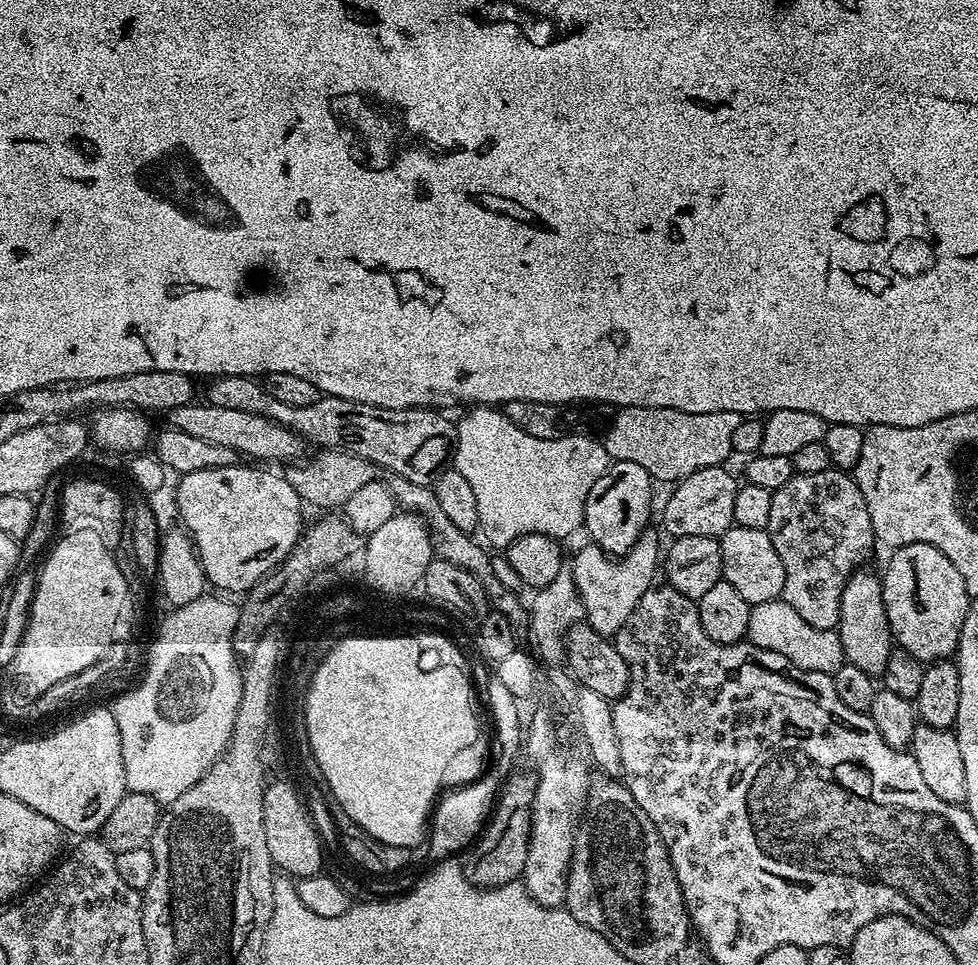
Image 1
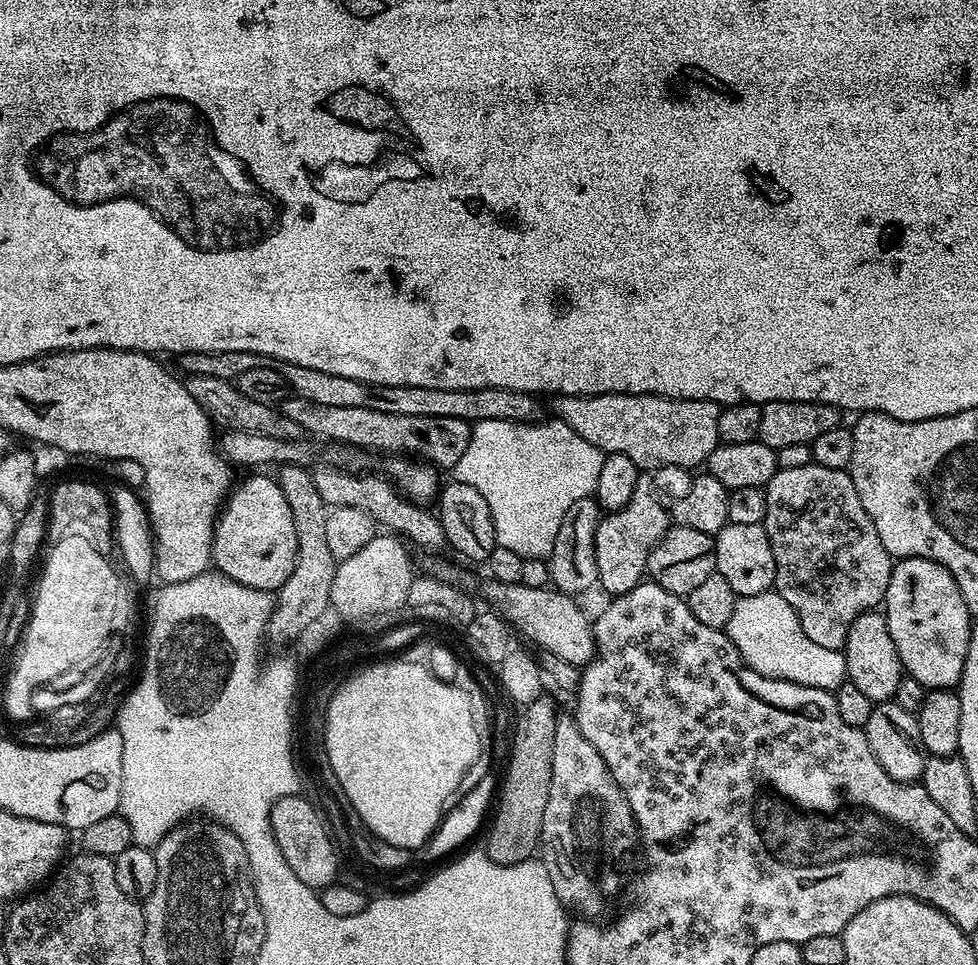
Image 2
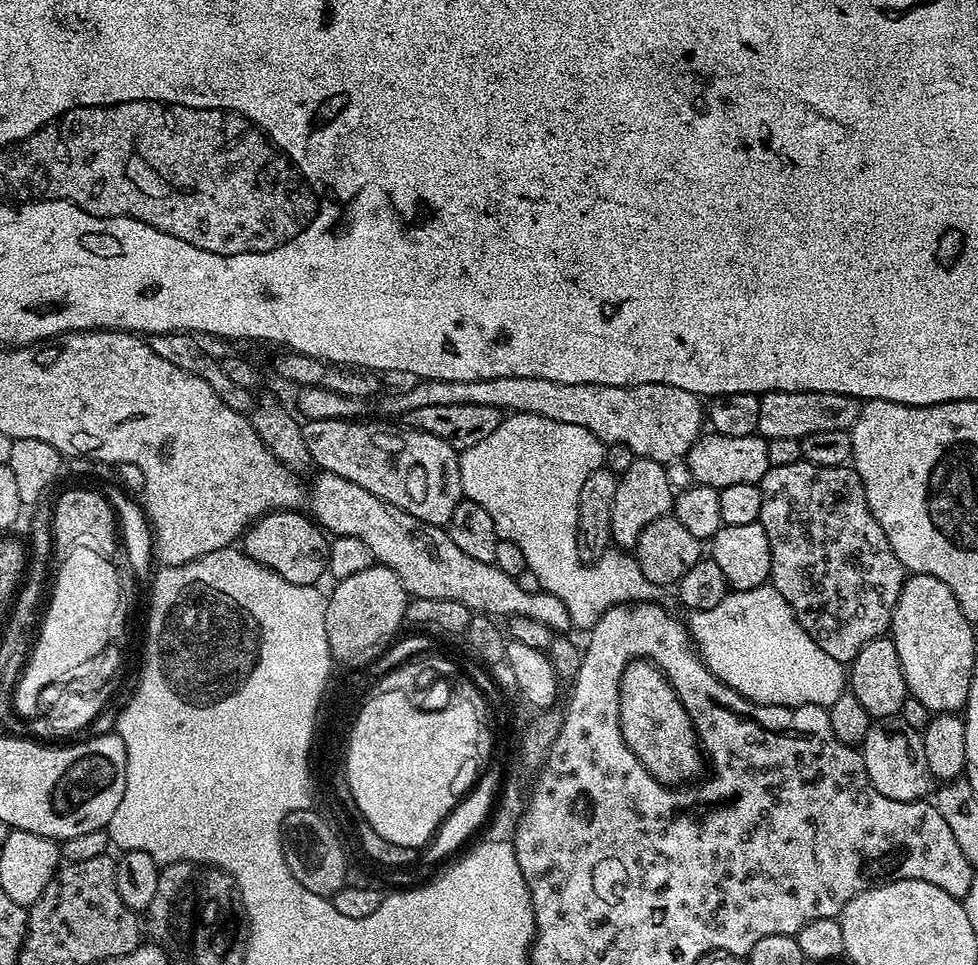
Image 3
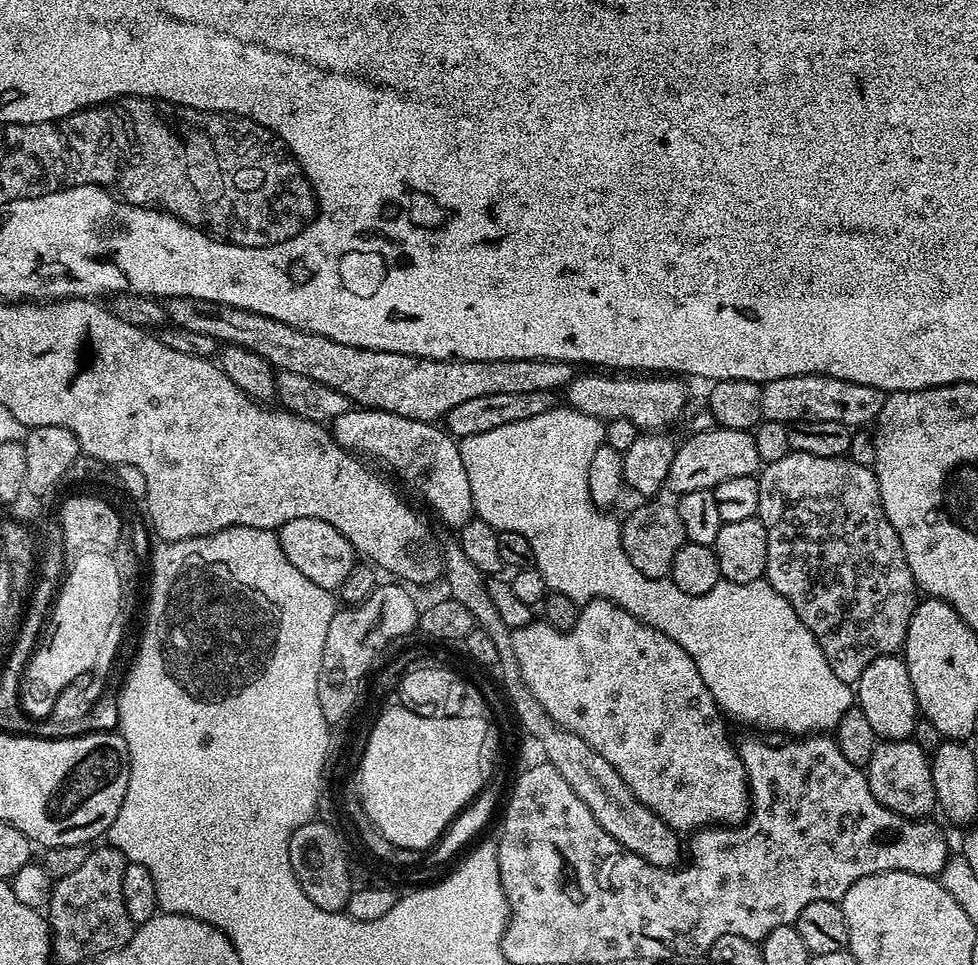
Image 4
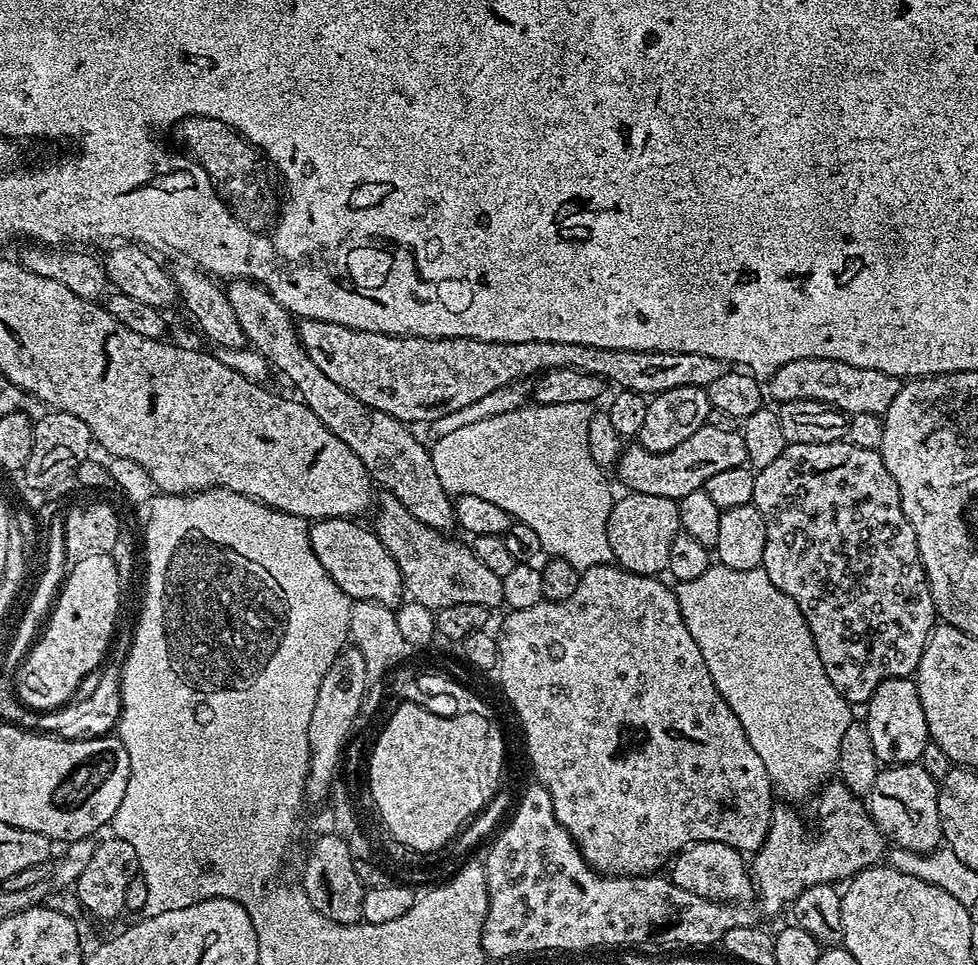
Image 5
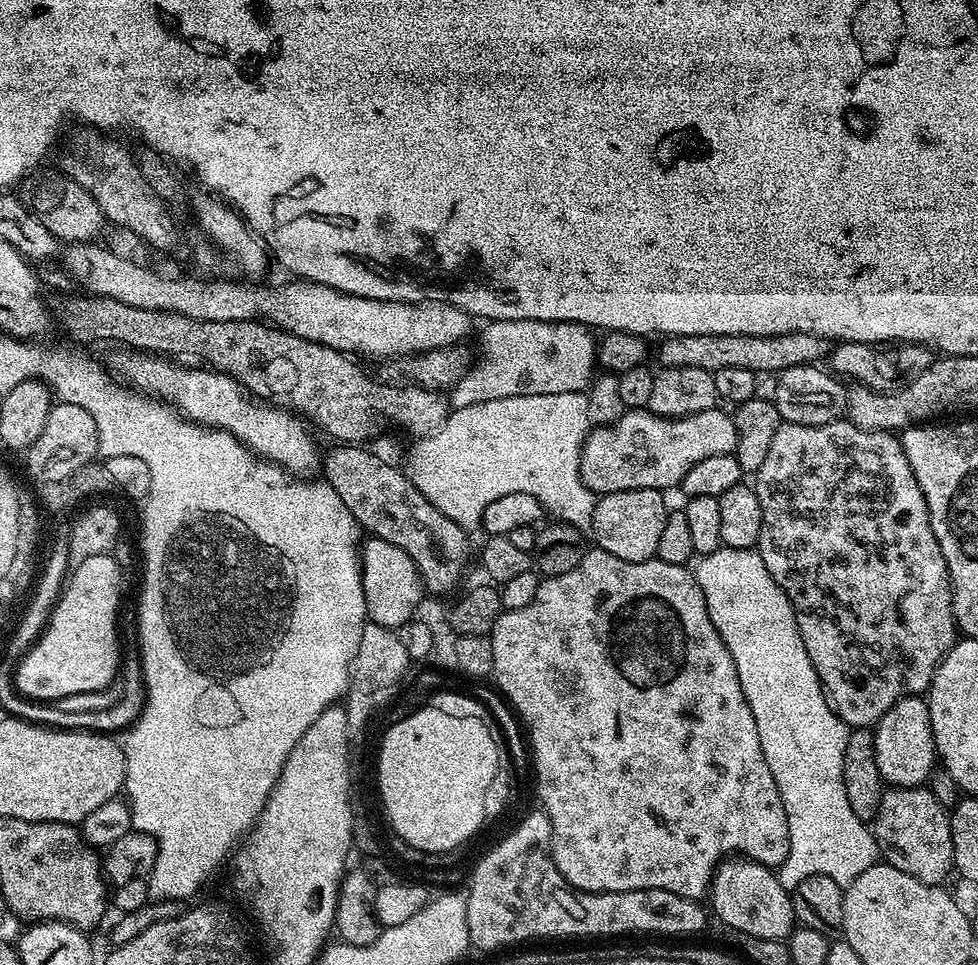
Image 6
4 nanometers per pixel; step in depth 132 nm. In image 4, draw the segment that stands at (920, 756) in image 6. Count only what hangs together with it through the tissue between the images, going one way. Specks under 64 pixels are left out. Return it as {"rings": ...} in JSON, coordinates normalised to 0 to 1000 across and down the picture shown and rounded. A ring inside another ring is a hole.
{"rings":[[[919,679],[894,682],[873,710],[873,725],[901,768],[927,767],[936,760],[939,735],[935,711],[930,711],[930,698]]]}

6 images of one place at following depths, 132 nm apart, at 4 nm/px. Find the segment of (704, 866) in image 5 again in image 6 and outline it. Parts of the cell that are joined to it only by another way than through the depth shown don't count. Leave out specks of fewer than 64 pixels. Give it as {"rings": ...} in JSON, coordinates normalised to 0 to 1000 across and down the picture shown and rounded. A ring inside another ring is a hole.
{"rings":[[[752,887],[737,892],[728,909],[724,935],[736,954],[760,970],[803,975],[814,961],[807,921],[800,918],[790,901],[764,888]]]}

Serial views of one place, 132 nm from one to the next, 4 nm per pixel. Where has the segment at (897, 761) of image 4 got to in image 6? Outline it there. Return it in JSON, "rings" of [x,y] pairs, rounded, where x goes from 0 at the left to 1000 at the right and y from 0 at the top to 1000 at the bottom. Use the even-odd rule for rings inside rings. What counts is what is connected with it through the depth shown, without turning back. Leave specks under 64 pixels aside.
{"rings":[[[909,816],[900,828],[894,853],[891,855],[903,894],[922,902],[922,906],[930,906],[930,910],[939,910],[939,914],[964,917],[969,903],[972,905],[975,899],[969,847],[966,834],[955,827],[952,816]]]}

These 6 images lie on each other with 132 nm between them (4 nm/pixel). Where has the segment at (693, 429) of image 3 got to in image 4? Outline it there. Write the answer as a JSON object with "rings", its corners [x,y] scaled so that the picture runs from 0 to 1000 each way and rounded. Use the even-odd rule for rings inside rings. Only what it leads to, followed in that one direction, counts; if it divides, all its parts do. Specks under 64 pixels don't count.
{"rings":[[[628,388],[590,389],[577,404],[580,420],[595,428],[617,435],[642,434],[655,447],[675,448],[685,440],[697,427],[703,415],[703,406],[696,391],[678,390],[635,390]]]}

